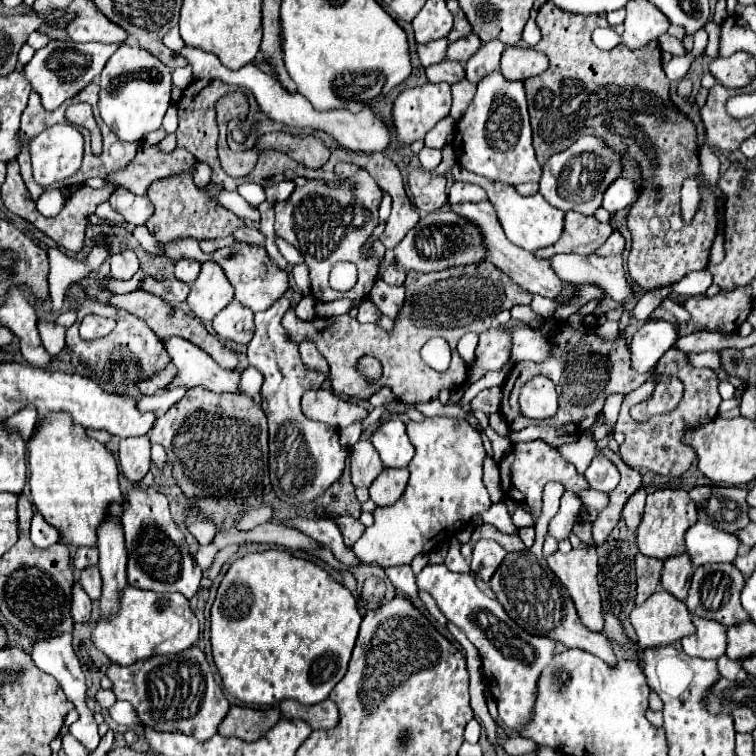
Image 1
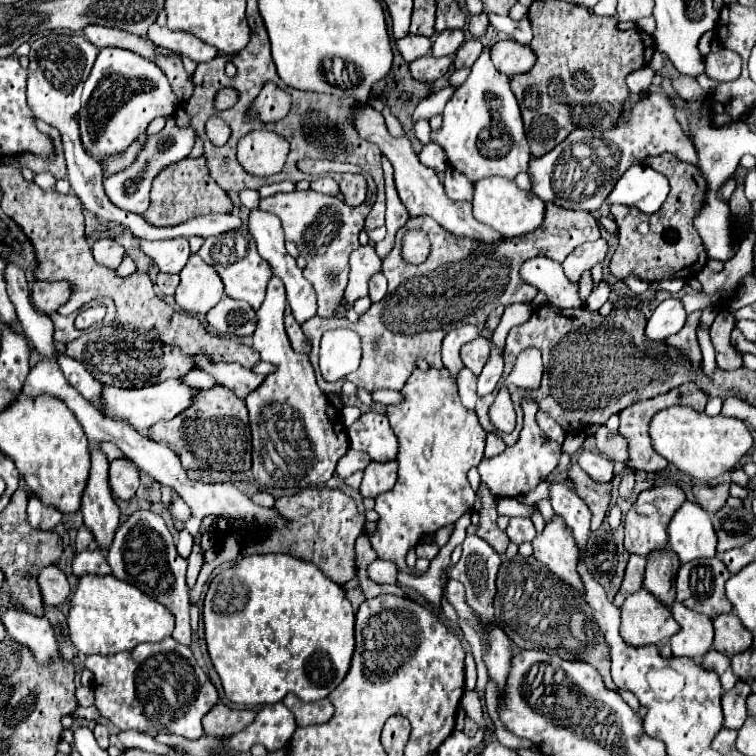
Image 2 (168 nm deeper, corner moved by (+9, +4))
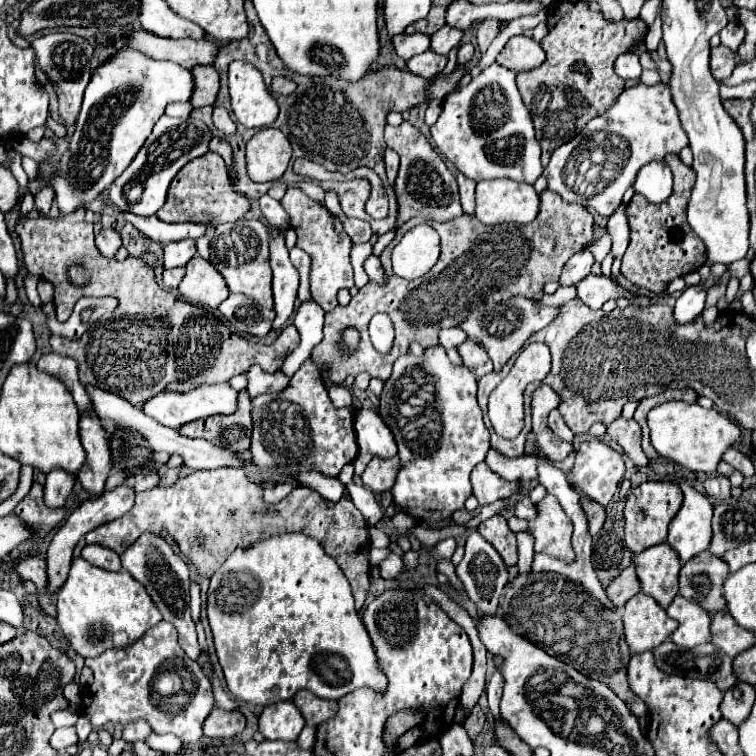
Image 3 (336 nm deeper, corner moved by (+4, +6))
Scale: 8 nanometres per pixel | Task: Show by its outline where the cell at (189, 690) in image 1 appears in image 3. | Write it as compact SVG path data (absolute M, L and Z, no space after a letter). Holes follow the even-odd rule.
M160 621L156 627L148 629L132 645L128 645L124 649L108 649L100 657L86 659L86 665L94 671L94 681L86 689L80 711L90 719L92 729L100 729L106 723L120 723L122 725L132 719L146 719L154 733L172 733L172 735L180 737L184 745L198 743L198 739L202 737L202 723L214 707L212 687L210 687L210 681L206 679L206 675L202 673L200 665L192 663L192 659L188 659L184 655L184 651L180 649L178 635L176 635L176 629L172 627L172 623ZM166 671L172 671L176 675L176 679L180 679L180 683L182 683L176 693L172 687L174 683L170 681L174 677L166 675Z

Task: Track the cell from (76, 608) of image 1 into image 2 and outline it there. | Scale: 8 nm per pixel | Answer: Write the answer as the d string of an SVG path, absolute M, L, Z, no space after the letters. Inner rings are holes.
M51 565L51 567L43 569L43 573L39 573L39 587L43 589L43 603L45 605L59 607L71 597L69 581L67 581L65 573L55 565Z

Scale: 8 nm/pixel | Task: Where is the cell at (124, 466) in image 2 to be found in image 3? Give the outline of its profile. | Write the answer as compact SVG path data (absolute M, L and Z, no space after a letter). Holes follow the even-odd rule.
M122 485L122 487L116 487L116 489L112 489L112 491L96 497L96 499L84 501L82 505L78 505L78 507L70 513L68 521L66 521L66 523L62 525L62 529L54 535L54 539L52 539L52 543L50 543L50 547L48 547L48 551L46 551L46 567L48 567L48 569L46 569L46 573L48 573L46 595L48 595L48 597L52 597L52 595L62 587L64 579L68 577L68 567L70 567L70 563L72 563L72 551L74 551L76 543L78 543L88 531L92 531L92 529L96 529L96 527L100 527L100 525L104 525L104 523L108 523L108 521L114 521L114 519L122 517L124 513L128 513L128 511L132 509L132 505L134 505L134 491L132 491L132 487Z

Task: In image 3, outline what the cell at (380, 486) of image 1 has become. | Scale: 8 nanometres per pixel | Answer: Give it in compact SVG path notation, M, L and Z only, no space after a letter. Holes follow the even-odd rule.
M374 457L368 463L366 471L362 473L362 483L366 489L370 489L374 493L390 491L394 487L398 471L400 471L400 459L398 457L390 457L390 459Z

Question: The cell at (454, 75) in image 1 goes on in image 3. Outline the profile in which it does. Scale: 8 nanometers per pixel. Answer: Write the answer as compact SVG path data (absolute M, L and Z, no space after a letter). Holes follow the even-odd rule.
M426 51L422 55L412 57L406 65L408 65L410 73L424 77L424 79L430 79L430 77L436 77L446 67L446 63L448 63L448 57L436 55L434 51Z

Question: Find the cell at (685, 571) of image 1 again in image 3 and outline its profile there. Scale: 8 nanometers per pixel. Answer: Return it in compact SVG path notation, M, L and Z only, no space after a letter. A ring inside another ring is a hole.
M668 543L654 545L642 553L632 555L632 563L636 565L640 591L654 597L656 603L666 609L678 593L680 559L676 551L672 551Z

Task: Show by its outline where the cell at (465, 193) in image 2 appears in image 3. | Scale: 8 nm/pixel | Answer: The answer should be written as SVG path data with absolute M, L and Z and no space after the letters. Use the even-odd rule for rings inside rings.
M458 173L458 185L460 185L460 201L462 201L462 209L464 213L472 215L474 213L474 187L476 183L464 175Z

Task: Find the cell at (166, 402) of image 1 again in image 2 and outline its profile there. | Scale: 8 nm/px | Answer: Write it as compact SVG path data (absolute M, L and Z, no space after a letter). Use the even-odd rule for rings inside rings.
M199 369L189 371L189 375L183 377L181 381L183 381L185 385L191 385L191 387L213 387L213 385L215 385L215 379L213 379L211 375L207 375L207 373L199 371Z

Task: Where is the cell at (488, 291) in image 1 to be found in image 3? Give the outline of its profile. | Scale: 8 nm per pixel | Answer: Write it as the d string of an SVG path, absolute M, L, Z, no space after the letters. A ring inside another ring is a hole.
M544 191L540 195L540 213L538 217L528 225L482 225L474 215L462 215L448 223L430 223L430 221L418 221L410 219L404 227L396 229L396 239L382 251L380 261L386 273L386 281L380 285L376 281L370 281L364 285L358 295L352 297L352 301L342 307L338 305L332 313L326 313L324 321L324 339L320 345L314 347L312 359L318 363L320 369L326 367L326 363L332 365L330 379L332 383L340 385L344 379L352 373L358 375L362 371L370 373L378 379L388 379L392 371L392 363L402 355L408 353L410 341L420 341L422 347L434 347L438 345L438 331L440 327L456 327L468 311L474 311L484 305L484 293L496 291L496 289L508 289L512 295L536 295L542 291L542 285L546 281L558 281L560 271L564 263L578 251L582 251L588 243L594 241L594 229L592 229L592 215L586 207L580 203L568 203L554 191ZM418 223L432 225L440 235L440 259L436 265L420 279L408 281L402 277L396 277L390 265L390 253L396 247L396 243L402 239L406 231L416 227ZM376 313L388 313L394 323L394 343L388 355L382 355L374 349L368 337L368 323L372 315ZM346 327L354 327L360 333L360 343L356 351L350 357L344 357L338 349L336 339L332 339L330 333L342 333Z

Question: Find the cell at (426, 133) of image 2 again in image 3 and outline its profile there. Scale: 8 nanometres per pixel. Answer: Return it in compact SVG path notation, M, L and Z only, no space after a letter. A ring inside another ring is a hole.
M432 99L432 101L428 103L428 109L426 109L426 123L428 123L428 125L434 125L434 123L436 123L438 115L440 115L440 109L442 109L442 101Z

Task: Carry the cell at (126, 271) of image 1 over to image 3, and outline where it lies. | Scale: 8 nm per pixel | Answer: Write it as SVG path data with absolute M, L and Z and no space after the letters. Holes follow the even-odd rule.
M102 229L102 231L96 235L96 247L100 249L100 253L102 253L104 257L110 257L110 259L112 259L120 245L122 245L120 235L118 235L118 231L114 231L114 229Z

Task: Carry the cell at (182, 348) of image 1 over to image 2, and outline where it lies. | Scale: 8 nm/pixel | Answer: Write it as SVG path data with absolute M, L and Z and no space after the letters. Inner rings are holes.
M205 355L193 357L193 363L195 369L209 373L217 381L217 385L231 389L239 399L245 399L263 381L263 377L251 373L251 369L245 369L235 363L215 363Z

